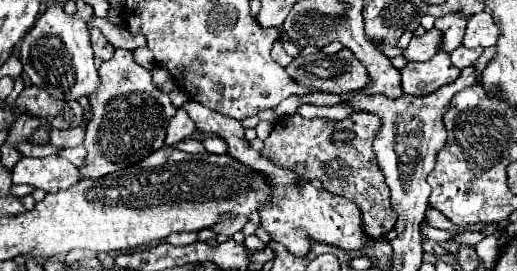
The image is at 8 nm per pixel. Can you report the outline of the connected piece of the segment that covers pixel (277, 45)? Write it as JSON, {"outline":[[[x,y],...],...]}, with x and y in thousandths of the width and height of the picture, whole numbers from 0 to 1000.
{"outline":[[[534,148],[534,155],[530,155],[530,170],[526,170],[526,214],[530,214],[538,236],[545,236],[545,244],[557,244],[557,236],[565,229],[565,214],[553,199],[553,185],[549,185],[549,170],[545,170],[545,148]]]}

